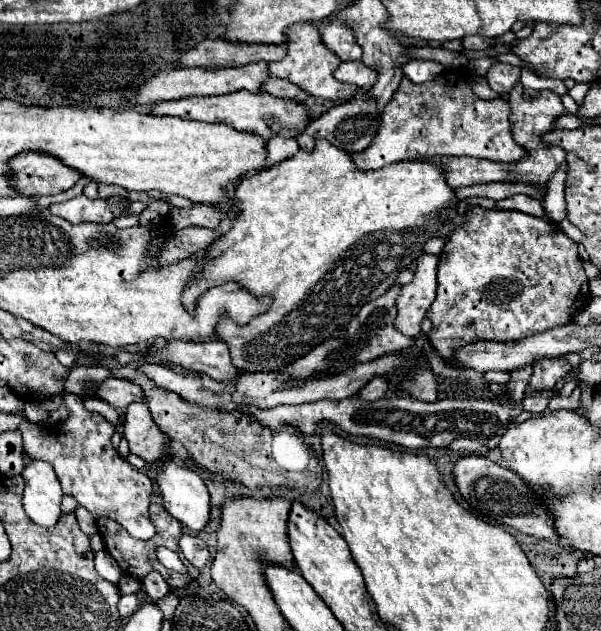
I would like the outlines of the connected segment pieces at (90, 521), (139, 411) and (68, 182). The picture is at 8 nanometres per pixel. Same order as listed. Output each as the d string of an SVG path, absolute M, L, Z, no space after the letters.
M77 508L75 516L77 516L77 522L79 522L79 528L81 528L87 536L91 536L91 534L97 532L97 522L95 522L95 518L93 518L85 508Z
M131 404L127 408L123 436L127 438L131 452L141 456L149 464L157 464L165 456L173 456L171 440L155 426L147 406Z
M21 152L9 160L11 184L23 196L59 194L75 186L79 172L69 170L63 162L49 154Z

